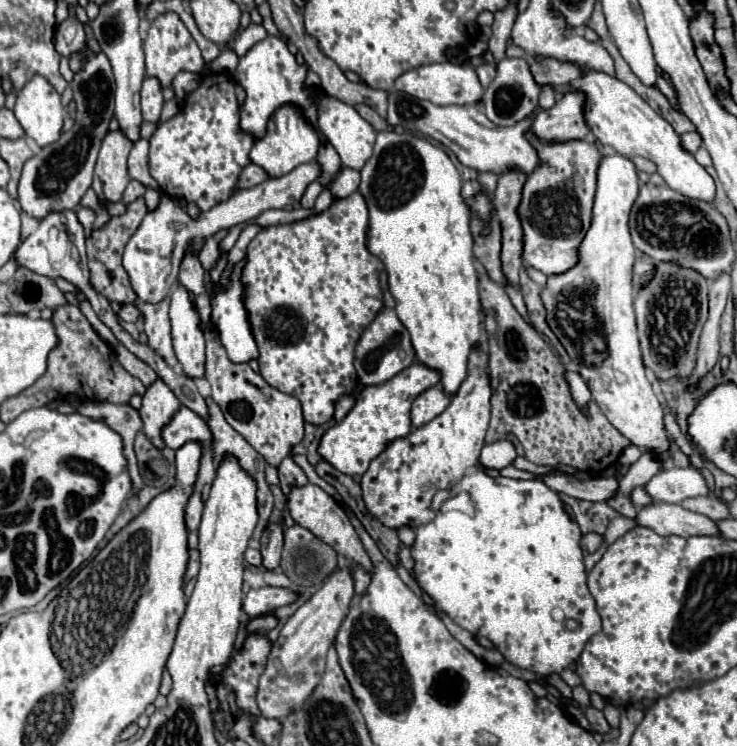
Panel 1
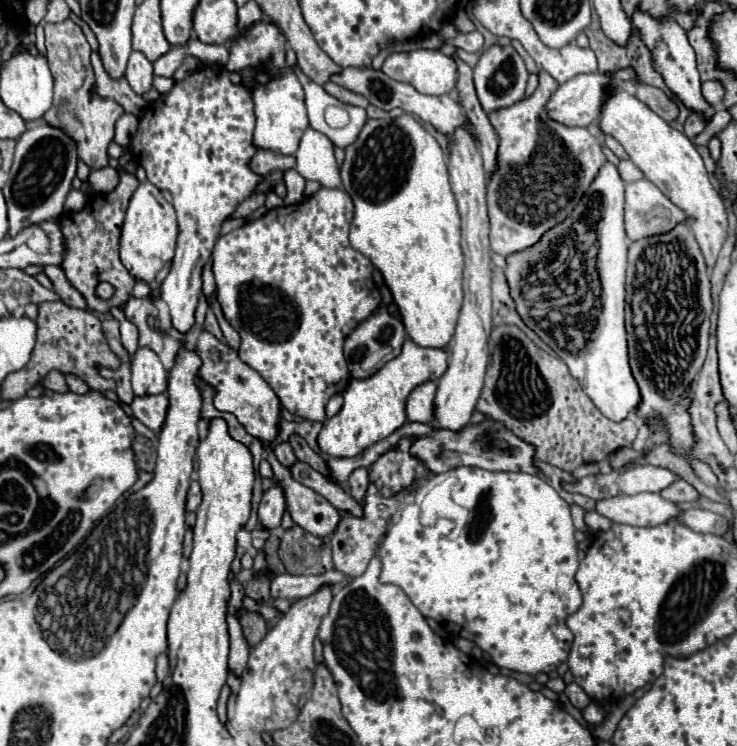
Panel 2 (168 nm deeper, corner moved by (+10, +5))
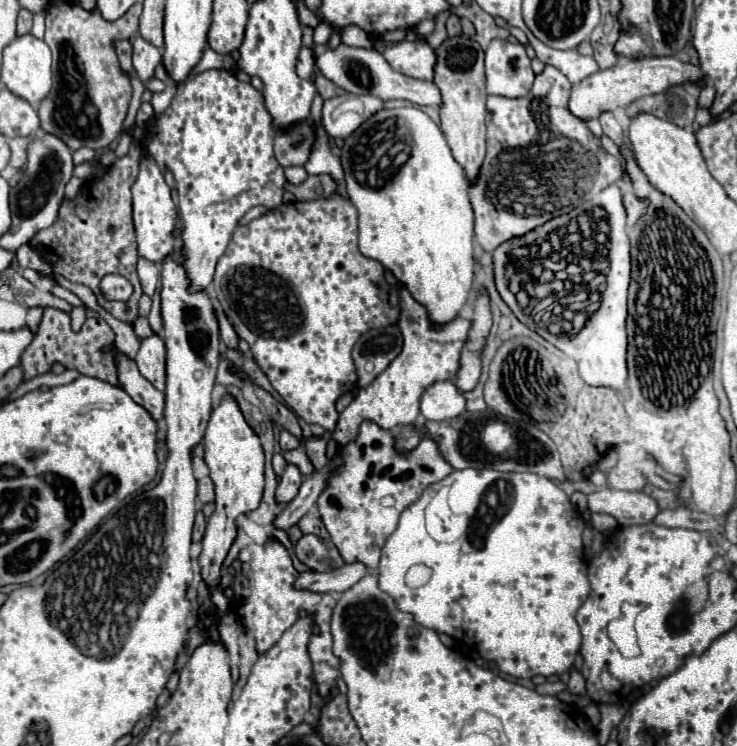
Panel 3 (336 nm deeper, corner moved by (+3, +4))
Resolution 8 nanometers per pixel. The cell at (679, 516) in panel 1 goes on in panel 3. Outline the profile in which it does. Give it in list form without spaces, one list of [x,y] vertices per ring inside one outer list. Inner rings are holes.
[[[603,487],[601,491],[591,493],[587,499],[589,511],[613,515],[621,525],[645,525],[651,523],[659,513],[657,501],[647,493],[631,493]]]

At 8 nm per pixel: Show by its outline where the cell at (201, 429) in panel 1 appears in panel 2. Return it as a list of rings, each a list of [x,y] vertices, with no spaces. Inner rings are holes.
[[[156,394],[156,396],[134,396],[132,404],[132,414],[138,418],[144,426],[150,430],[158,432],[164,424],[166,418],[166,408],[168,408],[168,398],[166,394]]]

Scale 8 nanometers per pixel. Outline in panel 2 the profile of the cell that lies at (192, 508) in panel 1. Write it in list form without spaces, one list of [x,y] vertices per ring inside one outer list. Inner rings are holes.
[[[194,480],[190,484],[190,490],[188,490],[188,500],[186,500],[186,508],[188,510],[196,510],[202,502],[202,492],[200,492],[200,484]]]

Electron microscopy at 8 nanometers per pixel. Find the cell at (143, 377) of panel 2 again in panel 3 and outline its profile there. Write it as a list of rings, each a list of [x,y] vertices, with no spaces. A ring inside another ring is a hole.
[[[151,335],[141,341],[141,349],[135,357],[139,373],[159,391],[165,391],[165,343],[159,335]]]

